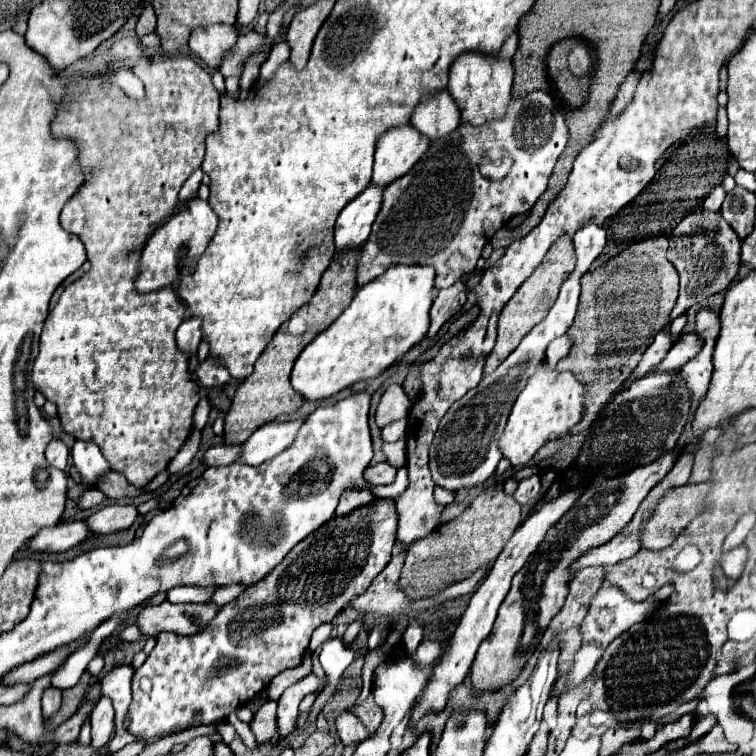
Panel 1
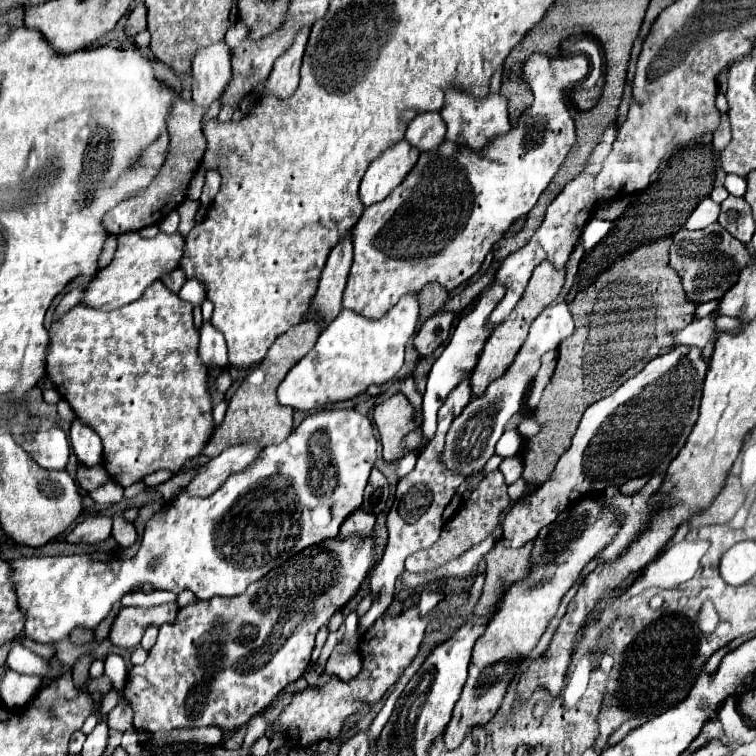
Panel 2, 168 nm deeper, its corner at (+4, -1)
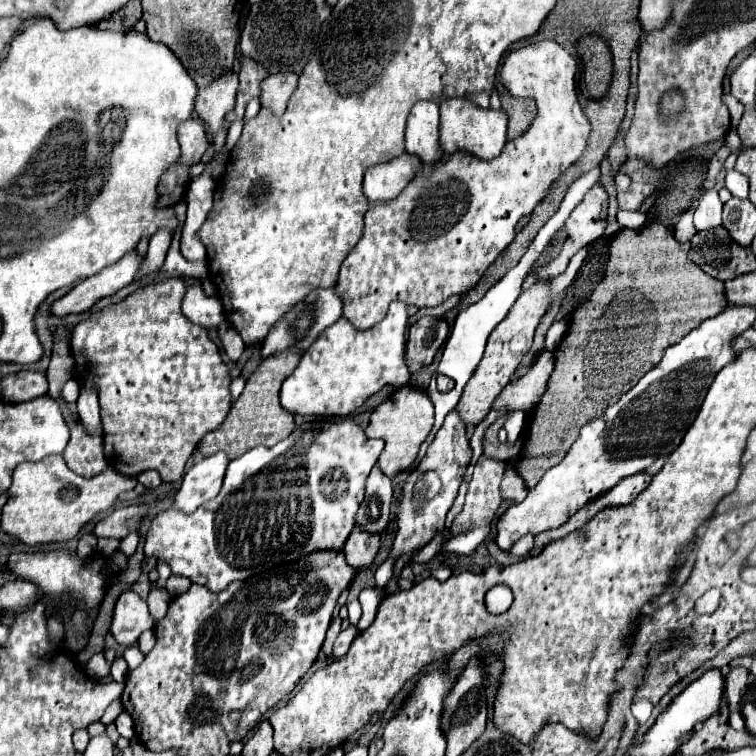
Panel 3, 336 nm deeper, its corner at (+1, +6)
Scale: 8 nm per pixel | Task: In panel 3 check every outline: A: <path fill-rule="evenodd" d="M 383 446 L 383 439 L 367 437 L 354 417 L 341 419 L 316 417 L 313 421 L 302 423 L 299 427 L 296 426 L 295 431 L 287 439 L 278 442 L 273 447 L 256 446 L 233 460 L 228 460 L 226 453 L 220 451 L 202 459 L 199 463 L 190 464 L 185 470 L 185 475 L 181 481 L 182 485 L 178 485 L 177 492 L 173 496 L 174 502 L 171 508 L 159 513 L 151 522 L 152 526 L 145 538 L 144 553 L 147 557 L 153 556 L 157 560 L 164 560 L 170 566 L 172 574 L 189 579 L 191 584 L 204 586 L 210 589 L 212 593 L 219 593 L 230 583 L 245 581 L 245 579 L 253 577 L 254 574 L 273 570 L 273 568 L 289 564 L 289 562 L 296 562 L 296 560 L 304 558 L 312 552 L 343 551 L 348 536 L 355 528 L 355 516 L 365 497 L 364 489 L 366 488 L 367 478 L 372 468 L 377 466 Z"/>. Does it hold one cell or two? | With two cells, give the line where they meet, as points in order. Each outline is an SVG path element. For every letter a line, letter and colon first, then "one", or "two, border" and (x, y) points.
A: two, border (231, 460), (225, 468), (221, 486), (215, 496), (190, 513), (171, 508)

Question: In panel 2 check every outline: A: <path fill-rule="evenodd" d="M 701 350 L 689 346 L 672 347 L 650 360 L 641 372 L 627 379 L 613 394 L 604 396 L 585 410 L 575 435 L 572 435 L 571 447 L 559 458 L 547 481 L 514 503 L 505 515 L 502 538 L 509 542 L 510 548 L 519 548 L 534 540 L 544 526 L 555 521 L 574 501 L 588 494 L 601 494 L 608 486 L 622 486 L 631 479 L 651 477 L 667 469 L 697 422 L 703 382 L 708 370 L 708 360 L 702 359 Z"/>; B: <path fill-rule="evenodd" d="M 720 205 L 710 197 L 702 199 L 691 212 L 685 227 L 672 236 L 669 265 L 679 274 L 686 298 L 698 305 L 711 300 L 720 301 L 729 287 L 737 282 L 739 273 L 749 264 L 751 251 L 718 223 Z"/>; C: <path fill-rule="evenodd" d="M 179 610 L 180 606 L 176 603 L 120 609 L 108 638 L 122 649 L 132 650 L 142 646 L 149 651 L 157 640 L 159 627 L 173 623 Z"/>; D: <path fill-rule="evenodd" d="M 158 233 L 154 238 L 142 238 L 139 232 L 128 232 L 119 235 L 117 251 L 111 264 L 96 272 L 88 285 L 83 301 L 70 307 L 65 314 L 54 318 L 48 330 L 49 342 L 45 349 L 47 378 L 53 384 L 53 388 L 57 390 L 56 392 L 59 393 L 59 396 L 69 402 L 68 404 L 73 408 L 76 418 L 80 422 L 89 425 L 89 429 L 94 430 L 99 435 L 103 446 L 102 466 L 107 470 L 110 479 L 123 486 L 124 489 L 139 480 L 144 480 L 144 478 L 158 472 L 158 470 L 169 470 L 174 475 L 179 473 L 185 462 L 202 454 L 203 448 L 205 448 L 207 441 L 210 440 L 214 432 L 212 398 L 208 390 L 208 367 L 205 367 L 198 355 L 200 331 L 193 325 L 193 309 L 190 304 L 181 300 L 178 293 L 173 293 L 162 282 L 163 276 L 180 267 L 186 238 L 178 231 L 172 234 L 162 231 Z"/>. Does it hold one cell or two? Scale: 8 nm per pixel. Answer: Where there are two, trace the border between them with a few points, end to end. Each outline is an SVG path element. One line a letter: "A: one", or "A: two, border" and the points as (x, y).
A: one
B: two, border (717, 222), (714, 221), (700, 229), (683, 227)
C: two, border (158, 627), (151, 625), (141, 636), (140, 645)
D: two, border (161, 280), (157, 279), (135, 301), (114, 309), (98, 309), (82, 301)

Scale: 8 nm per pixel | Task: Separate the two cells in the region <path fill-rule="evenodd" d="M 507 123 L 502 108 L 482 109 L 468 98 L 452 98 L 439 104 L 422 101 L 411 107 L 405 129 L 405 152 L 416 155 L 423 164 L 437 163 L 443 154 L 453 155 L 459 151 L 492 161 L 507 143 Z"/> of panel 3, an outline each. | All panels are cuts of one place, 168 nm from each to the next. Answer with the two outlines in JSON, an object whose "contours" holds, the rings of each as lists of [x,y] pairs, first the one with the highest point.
{"contours":[[[[452,98],[439,103],[440,141],[443,154],[453,155],[459,151],[474,155],[484,161],[496,159],[507,143],[506,113],[492,108],[482,109],[471,103],[468,98]]],[[[438,102],[415,103],[405,129],[405,152],[416,155],[423,164],[437,163],[443,156],[439,147],[440,120]]]]}

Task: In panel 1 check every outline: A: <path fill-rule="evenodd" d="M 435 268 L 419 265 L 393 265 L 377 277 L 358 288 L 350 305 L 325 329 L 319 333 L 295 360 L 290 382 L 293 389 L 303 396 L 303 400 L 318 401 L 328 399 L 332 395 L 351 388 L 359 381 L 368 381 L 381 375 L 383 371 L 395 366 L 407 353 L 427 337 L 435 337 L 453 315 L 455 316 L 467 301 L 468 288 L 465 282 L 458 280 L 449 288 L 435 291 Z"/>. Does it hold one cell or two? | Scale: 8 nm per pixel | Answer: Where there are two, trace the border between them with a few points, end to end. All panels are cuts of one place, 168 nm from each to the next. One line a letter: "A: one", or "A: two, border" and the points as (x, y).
A: two, border (435, 291), (429, 310), (429, 324), (426, 334)

